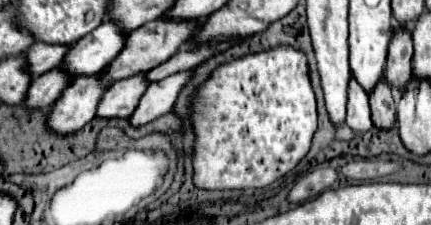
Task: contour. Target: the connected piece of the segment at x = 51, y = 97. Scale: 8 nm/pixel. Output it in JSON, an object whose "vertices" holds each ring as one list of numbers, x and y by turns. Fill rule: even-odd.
{"vertices":[[59,67,51,69,31,81,31,87,25,97,25,105,29,109,47,109,49,105,53,105,59,99,61,91,69,83,71,83,71,79,65,77,65,71,61,71]]}

